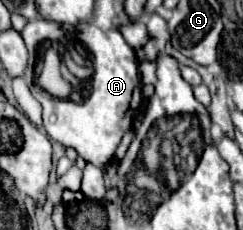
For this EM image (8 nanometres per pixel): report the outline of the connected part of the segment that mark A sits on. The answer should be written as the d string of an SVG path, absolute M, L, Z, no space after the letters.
M85 25L89 37L79 35L79 40L88 50L94 45L101 45L101 53L93 53L93 79L91 79L91 95L83 103L75 103L71 99L57 99L39 85L33 83L33 69L27 69L25 79L33 97L43 105L43 125L45 131L65 147L73 147L85 161L91 161L97 167L105 167L123 137L123 133L131 127L135 113L141 107L141 83L139 83L139 63L135 51L127 45L123 35L117 29L101 31L95 25Z

